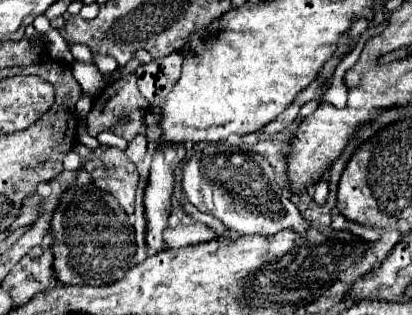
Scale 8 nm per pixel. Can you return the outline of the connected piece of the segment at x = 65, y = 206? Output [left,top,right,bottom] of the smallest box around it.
[48,185,138,285]

